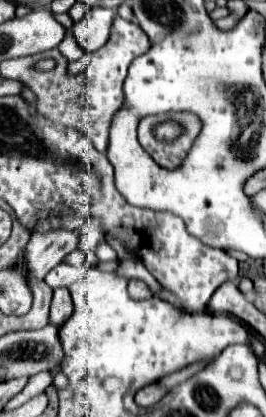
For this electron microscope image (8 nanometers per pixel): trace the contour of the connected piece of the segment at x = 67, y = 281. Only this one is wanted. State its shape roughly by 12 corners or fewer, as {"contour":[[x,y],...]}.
{"contour":[[59,263],[47,273],[51,289],[69,287],[77,281],[73,265]]}

